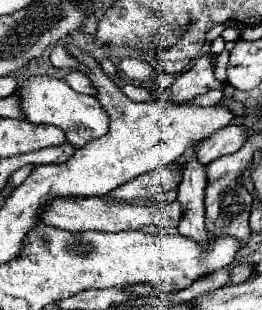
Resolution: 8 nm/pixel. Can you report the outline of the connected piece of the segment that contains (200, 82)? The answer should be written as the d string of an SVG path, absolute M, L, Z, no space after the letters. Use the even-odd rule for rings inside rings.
M206 54L196 60L192 70L180 74L176 82L164 90L156 90L154 98L162 102L190 102L196 96L206 94L208 90L218 90L224 84L214 78L214 56Z

